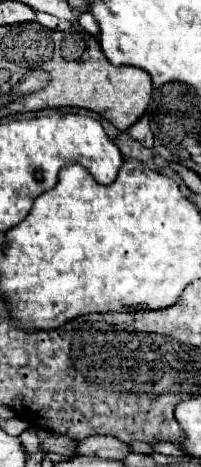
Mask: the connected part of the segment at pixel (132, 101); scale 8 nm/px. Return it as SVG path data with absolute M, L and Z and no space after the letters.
M80 41L80 53L64 61L60 69L56 69L56 77L52 77L52 85L40 89L40 109L46 107L82 107L94 113L104 115L116 129L130 129L148 109L152 97L152 77L140 69L130 65L112 65L106 61L98 41Z

